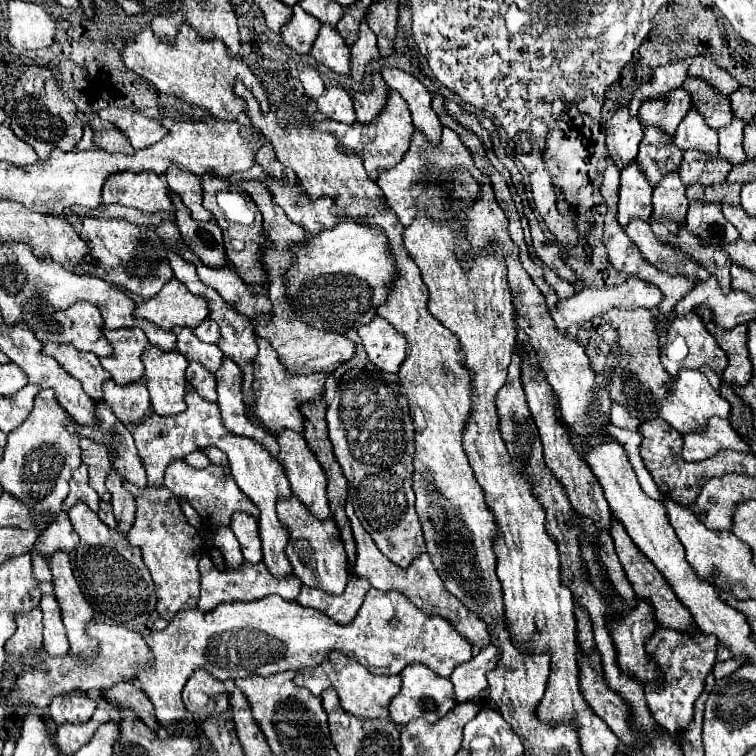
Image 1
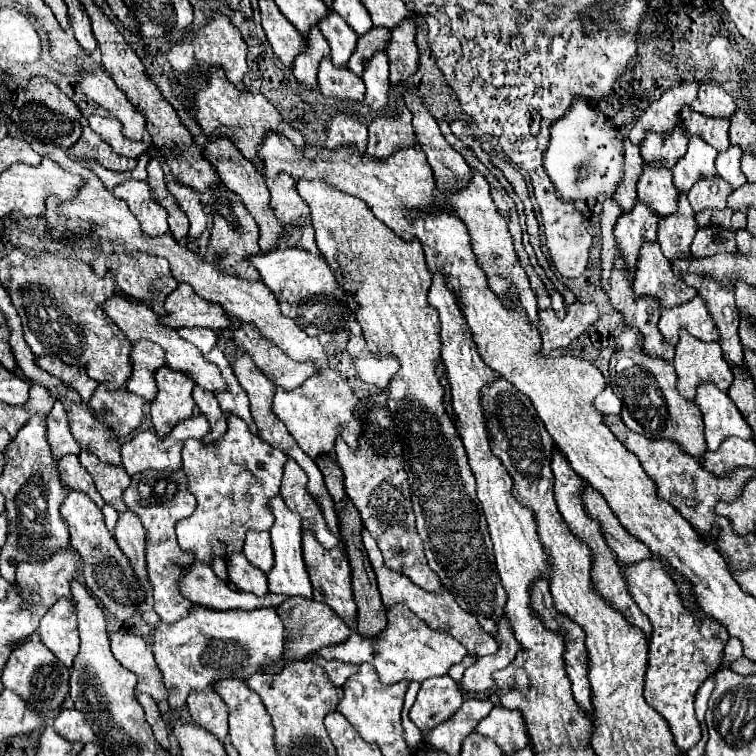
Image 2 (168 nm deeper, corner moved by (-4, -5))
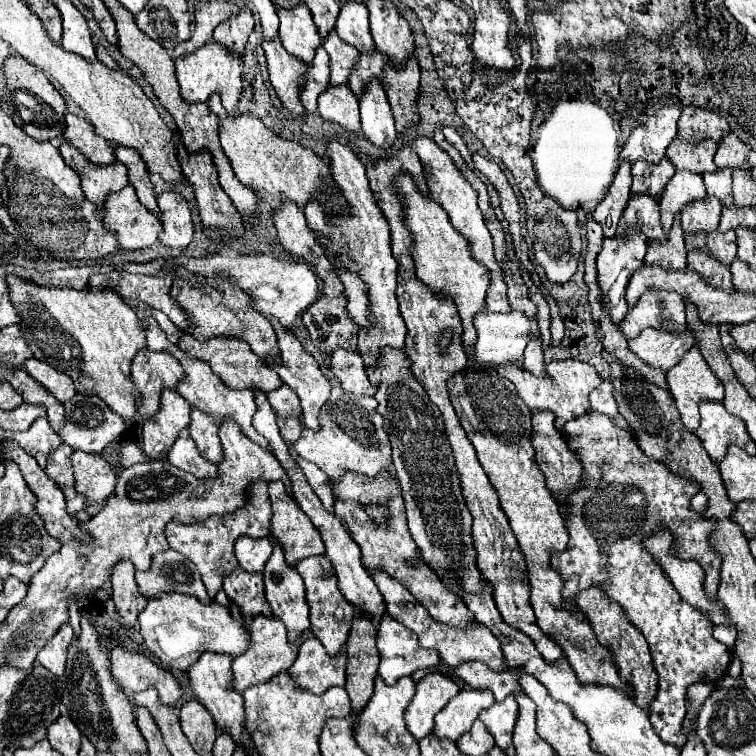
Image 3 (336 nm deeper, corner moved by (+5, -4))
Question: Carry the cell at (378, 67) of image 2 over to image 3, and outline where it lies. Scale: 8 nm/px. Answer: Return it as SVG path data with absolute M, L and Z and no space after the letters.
M373 79L367 85L359 101L359 107L361 107L361 125L367 141L379 149L391 149L391 145L397 139L397 131L393 125L393 113L387 101L387 93L377 79Z

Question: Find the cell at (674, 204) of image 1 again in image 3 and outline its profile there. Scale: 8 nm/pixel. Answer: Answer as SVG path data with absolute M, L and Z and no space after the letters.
M679 215L675 217L671 233L663 243L649 243L649 249L645 255L645 265L659 265L663 269L687 271L687 249L683 243Z

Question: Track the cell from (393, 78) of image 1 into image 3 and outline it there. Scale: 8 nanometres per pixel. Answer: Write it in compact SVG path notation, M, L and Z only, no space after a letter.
M427 137L415 139L411 143L411 147L415 149L415 153L419 155L419 159L423 163L425 179L427 179L427 185L429 185L429 191L431 191L433 201L437 201L449 213L451 225L467 239L469 249L471 249L471 257L475 261L481 261L487 267L487 271L489 271L491 285L489 285L487 297L485 297L485 311L489 311L489 313L509 313L511 307L509 307L507 297L505 297L507 285L503 281L501 267L499 267L499 263L493 257L493 241L489 237L489 231L485 229L485 221L481 217L481 211L477 209L477 193L473 193L473 189L467 185L465 177L461 177L461 171L453 165L451 157L443 149L439 149L433 139L427 139Z

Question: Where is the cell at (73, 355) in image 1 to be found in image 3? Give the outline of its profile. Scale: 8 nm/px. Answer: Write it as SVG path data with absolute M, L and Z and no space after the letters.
M29 359L25 361L25 369L27 373L39 381L57 401L65 403L69 401L73 395L75 395L75 387L73 387L73 381L71 377L67 377L65 373L59 373L57 369L53 369L51 365L45 365L43 361L37 361L37 359Z

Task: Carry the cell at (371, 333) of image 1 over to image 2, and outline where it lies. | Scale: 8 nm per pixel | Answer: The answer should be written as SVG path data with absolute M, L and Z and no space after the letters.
M362 334L350 336L348 352L356 364L360 378L368 384L378 386L378 388L386 388L388 382L392 380L392 376L400 370L400 362L396 356L392 356L392 354L386 354L386 356L370 354Z

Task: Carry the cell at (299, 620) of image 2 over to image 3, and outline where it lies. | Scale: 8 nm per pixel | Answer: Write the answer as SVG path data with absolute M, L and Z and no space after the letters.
M255 617L253 621L249 621L249 647L247 647L247 651L241 653L239 657L235 657L231 663L231 671L233 671L231 689L235 689L237 693L243 693L247 687L265 683L271 677L275 677L277 673L281 673L283 669L289 669L297 657L299 645L309 637L313 637L311 631L307 631L303 637L299 637L295 641L295 645L291 645L287 641L287 629L285 629L285 625L281 625L281 621L275 621L275 617L273 619Z

